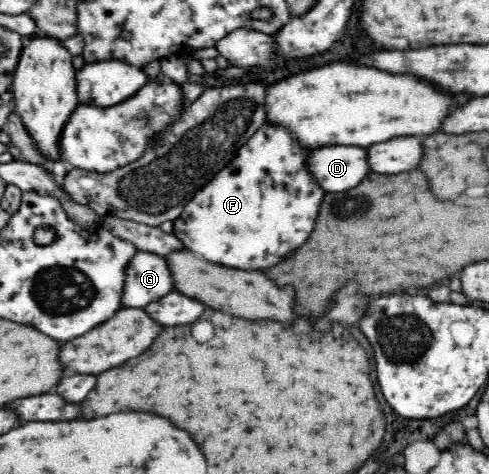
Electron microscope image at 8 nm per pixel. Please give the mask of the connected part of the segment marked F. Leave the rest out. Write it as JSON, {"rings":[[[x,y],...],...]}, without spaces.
{"rings":[[[267,121],[246,140],[229,165],[217,172],[205,188],[201,188],[185,205],[181,217],[174,220],[173,233],[181,241],[185,241],[185,245],[194,254],[203,255],[205,259],[221,263],[225,267],[263,272],[273,265],[279,265],[311,237],[321,203],[327,195],[323,186],[317,183],[315,174],[309,170],[311,151],[313,149],[299,143],[297,135],[293,135],[279,123]]]}

